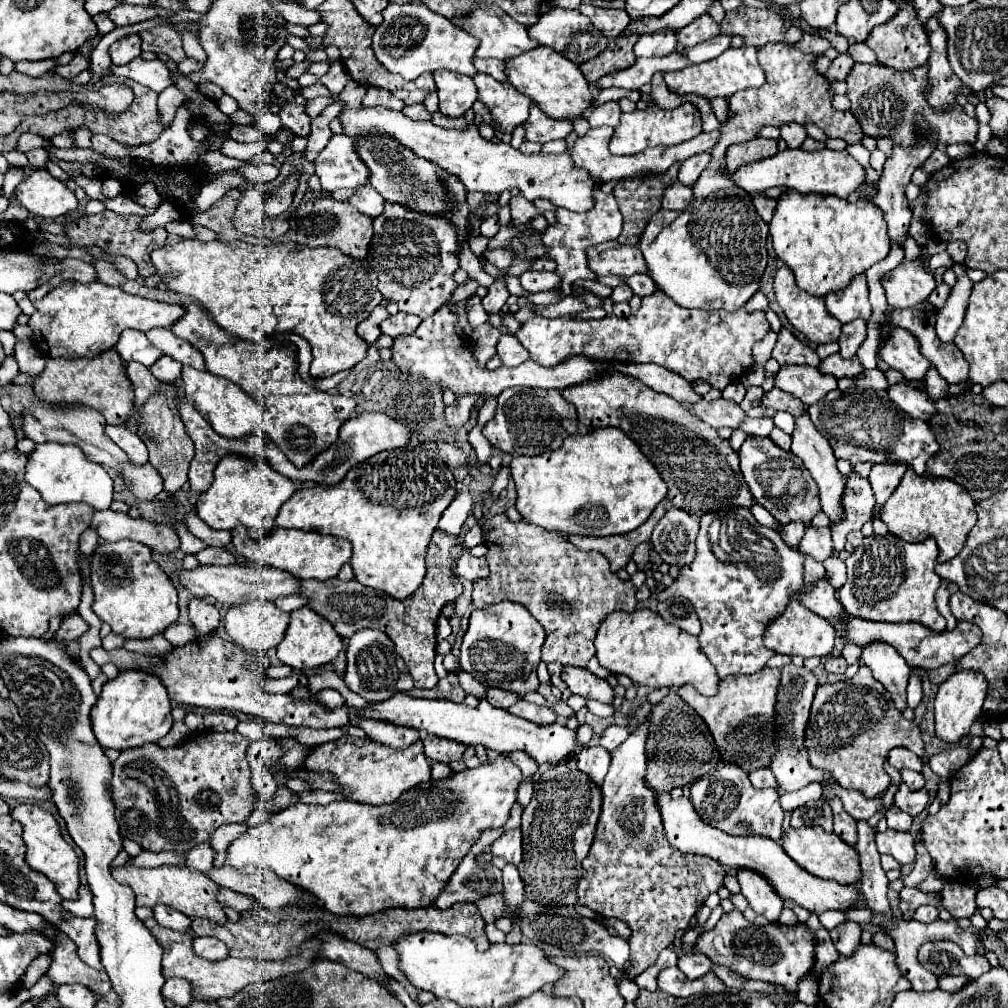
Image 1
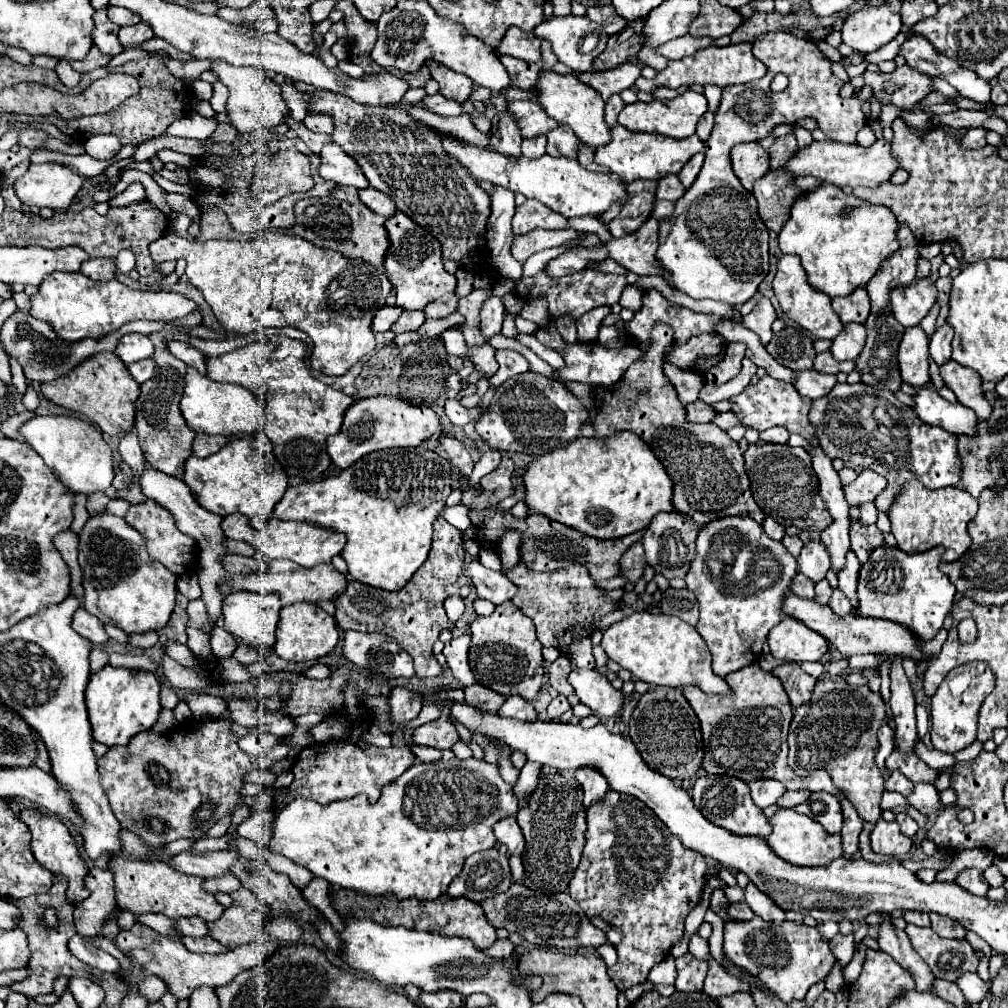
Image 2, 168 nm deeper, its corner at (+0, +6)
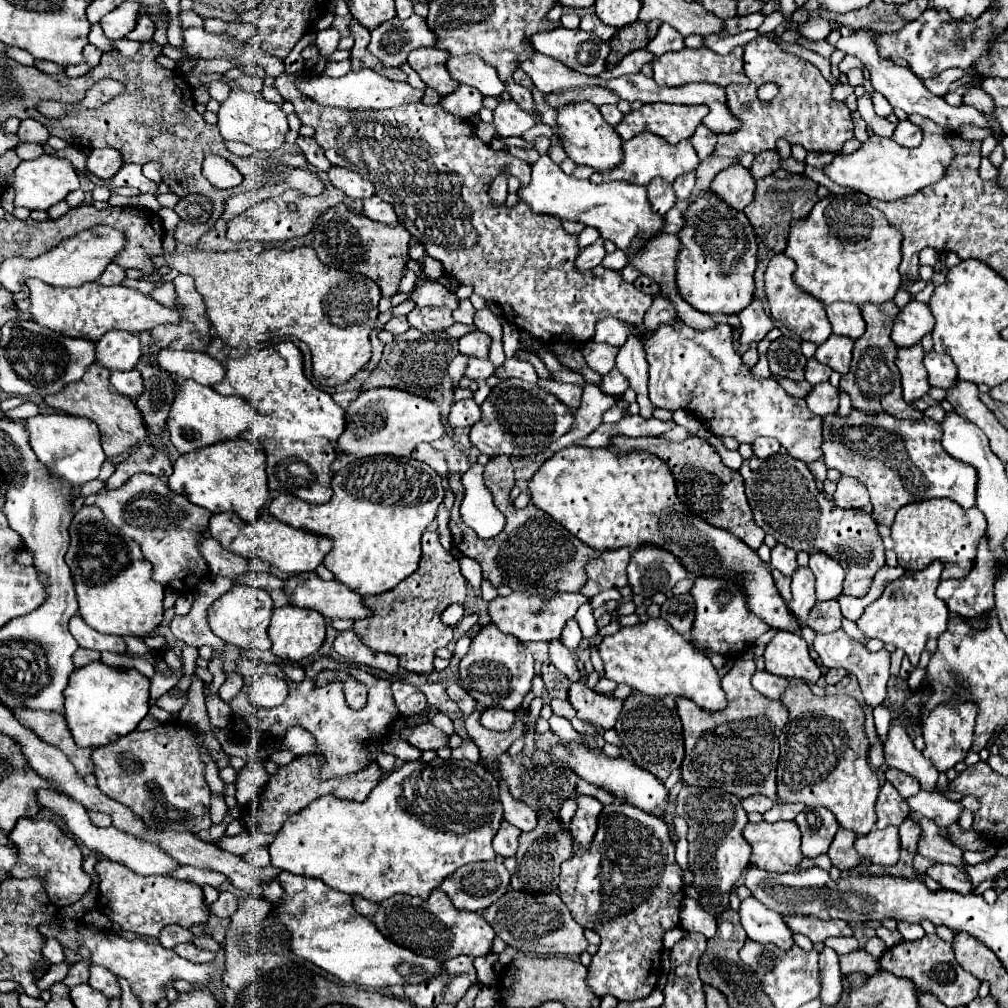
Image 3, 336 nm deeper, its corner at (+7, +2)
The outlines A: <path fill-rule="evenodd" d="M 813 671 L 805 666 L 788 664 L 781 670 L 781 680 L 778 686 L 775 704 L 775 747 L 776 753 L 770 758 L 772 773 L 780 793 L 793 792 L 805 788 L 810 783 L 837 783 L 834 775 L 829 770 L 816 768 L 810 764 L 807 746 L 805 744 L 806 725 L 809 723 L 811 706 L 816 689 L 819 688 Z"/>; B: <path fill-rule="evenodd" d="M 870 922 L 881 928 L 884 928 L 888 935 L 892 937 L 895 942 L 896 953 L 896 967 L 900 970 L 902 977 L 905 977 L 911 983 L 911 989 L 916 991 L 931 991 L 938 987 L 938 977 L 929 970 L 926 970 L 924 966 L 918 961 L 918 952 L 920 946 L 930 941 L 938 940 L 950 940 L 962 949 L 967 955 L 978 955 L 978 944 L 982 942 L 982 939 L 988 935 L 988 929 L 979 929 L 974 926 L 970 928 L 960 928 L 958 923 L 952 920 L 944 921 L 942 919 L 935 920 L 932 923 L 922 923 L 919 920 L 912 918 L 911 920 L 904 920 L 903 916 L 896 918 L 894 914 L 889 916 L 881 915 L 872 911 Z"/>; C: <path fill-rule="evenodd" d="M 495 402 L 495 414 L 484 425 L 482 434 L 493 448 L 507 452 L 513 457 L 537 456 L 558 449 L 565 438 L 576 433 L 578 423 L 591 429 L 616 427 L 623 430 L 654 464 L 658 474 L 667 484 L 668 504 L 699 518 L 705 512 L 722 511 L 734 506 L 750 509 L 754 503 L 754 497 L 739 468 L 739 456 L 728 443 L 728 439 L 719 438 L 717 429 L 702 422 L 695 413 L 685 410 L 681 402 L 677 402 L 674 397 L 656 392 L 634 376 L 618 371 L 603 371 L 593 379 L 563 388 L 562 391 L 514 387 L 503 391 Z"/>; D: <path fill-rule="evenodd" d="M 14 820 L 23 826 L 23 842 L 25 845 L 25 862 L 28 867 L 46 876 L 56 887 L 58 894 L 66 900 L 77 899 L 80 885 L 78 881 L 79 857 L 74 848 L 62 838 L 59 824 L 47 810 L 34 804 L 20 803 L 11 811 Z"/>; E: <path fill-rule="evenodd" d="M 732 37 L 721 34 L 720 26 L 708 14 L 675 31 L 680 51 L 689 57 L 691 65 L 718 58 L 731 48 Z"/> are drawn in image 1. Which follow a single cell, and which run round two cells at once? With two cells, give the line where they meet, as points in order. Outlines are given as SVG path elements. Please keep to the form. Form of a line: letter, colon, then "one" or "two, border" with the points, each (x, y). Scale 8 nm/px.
A: one
B: one
C: two, border (561, 391), (561, 395), (574, 406), (578, 422)
D: one
E: two, border (720, 34), (713, 35), (692, 47), (680, 49)

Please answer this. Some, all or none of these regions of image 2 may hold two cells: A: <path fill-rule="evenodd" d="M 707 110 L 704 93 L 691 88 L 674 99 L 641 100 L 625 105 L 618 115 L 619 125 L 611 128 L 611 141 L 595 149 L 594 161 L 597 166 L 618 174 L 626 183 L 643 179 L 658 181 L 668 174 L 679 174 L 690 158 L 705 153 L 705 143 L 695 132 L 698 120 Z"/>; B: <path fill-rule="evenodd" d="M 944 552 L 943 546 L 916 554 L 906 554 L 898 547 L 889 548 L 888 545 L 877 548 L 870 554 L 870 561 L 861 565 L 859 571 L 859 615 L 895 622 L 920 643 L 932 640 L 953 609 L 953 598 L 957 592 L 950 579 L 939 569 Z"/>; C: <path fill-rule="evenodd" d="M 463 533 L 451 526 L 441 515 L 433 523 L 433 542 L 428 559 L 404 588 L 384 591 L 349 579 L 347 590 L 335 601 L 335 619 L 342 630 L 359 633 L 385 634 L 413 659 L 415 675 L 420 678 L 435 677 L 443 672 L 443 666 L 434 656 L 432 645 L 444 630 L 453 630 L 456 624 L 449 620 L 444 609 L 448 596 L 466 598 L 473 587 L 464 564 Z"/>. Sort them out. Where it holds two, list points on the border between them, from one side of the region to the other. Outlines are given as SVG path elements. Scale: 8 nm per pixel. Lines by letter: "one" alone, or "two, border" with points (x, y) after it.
A: two, border (619, 125), (621, 124), (631, 131), (661, 133), (677, 138), (683, 138), (695, 133)
B: one
C: one

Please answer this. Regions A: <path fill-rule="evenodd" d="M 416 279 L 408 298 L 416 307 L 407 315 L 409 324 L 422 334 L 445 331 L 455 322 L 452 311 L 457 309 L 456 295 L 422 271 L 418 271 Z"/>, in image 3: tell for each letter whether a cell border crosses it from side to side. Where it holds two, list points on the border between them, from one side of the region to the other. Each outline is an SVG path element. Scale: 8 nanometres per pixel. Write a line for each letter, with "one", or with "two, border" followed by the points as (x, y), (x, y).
A: two, border (416, 307), (443, 306), (451, 311)

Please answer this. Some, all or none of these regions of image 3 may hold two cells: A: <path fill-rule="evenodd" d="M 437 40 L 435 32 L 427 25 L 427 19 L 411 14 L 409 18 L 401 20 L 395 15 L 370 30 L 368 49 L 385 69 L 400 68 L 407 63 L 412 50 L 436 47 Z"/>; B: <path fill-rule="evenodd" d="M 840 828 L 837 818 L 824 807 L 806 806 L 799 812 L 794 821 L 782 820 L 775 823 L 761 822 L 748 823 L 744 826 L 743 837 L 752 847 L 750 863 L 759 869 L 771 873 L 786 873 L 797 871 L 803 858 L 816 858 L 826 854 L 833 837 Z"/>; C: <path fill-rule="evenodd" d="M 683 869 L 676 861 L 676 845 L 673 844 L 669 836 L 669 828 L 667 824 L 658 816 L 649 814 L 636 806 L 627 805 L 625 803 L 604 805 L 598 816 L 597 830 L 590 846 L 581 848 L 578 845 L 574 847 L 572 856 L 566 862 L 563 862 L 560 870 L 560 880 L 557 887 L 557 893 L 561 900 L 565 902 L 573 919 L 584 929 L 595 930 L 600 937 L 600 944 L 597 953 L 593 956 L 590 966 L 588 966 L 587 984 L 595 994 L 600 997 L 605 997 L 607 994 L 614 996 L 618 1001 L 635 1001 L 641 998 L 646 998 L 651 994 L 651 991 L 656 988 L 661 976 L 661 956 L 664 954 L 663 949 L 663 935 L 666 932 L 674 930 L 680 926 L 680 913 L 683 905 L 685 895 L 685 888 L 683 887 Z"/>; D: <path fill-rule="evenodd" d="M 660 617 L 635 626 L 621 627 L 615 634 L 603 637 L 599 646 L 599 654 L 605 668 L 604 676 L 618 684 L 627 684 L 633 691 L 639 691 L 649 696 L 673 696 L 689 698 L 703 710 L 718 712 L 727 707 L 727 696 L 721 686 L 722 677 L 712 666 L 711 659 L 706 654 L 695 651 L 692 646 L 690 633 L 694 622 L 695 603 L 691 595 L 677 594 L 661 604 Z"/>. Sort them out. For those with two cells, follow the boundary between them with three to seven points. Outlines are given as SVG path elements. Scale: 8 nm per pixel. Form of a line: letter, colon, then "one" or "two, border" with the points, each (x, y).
A: one
B: two, border (794, 821), (801, 835), (800, 848), (804, 857)
C: one
D: two, border (660, 617), (674, 629), (688, 639)

